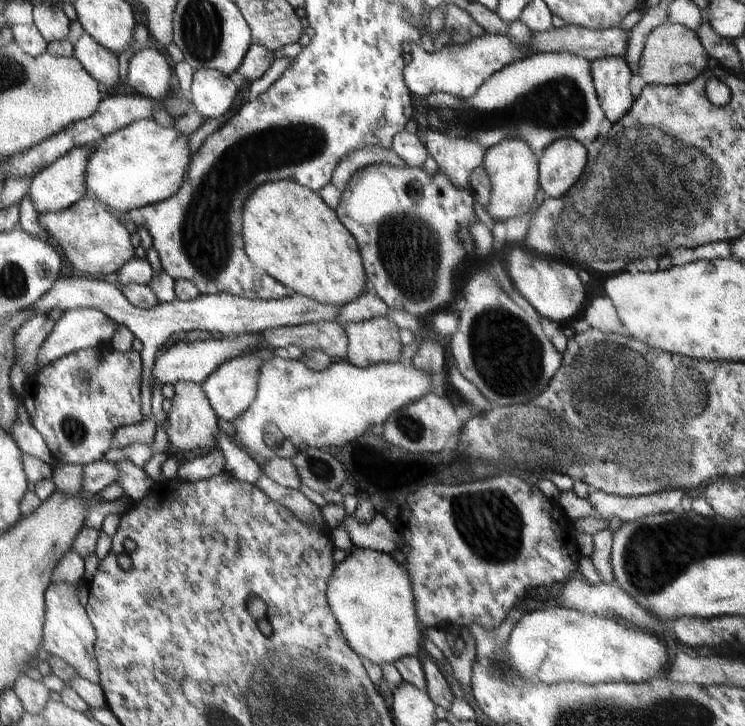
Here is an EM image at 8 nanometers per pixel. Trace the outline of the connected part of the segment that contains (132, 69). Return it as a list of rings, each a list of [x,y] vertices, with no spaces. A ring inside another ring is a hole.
[[[154,46],[136,52],[128,60],[126,82],[141,96],[163,100],[171,94],[170,80],[172,70],[168,60]]]

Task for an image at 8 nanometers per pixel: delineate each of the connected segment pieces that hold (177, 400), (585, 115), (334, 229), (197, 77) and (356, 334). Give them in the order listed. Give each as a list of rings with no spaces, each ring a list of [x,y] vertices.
[[[176,382],[174,391],[175,396],[171,400],[172,409],[167,414],[169,423],[167,434],[170,438],[170,446],[179,451],[198,450],[201,454],[219,450],[218,442],[216,442],[216,432],[219,432],[218,419],[202,386],[192,382]]]
[[[550,52],[550,53],[539,53],[525,57],[519,62],[514,62],[505,68],[502,68],[499,72],[492,74],[478,89],[477,92],[468,99],[465,99],[461,106],[458,108],[431,108],[425,103],[425,108],[422,110],[426,114],[429,128],[440,132],[440,134],[446,134],[448,138],[468,138],[468,140],[476,140],[484,150],[488,150],[498,142],[502,140],[522,140],[524,144],[534,152],[537,157],[541,156],[541,153],[552,143],[559,139],[573,139],[580,143],[592,142],[592,140],[599,139],[600,128],[602,128],[602,121],[606,118],[596,95],[596,88],[594,80],[592,80],[592,74],[590,74],[590,68],[592,68],[592,62],[588,58],[582,58],[582,56],[576,56],[576,54],[570,54],[570,52]]]
[[[290,180],[259,184],[242,206],[240,224],[248,259],[294,293],[343,307],[369,289],[356,240],[318,192]]]
[[[201,69],[194,73],[191,100],[204,120],[222,118],[235,106],[239,89],[232,77],[218,70]]]
[[[387,316],[343,326],[349,344],[347,361],[359,368],[378,362],[399,362],[403,344],[399,329]]]

